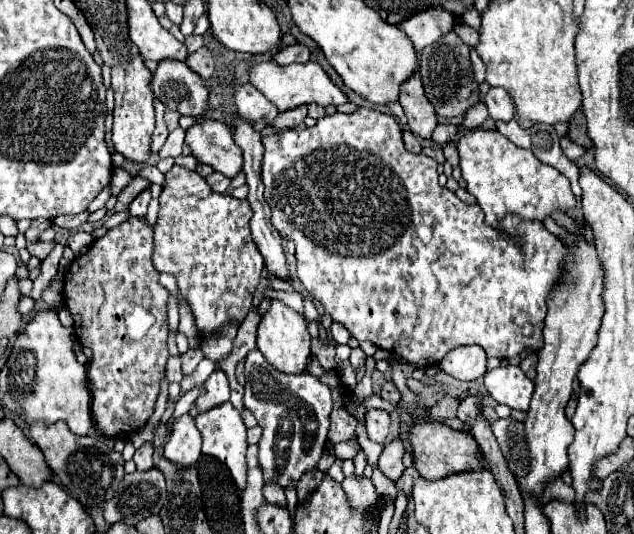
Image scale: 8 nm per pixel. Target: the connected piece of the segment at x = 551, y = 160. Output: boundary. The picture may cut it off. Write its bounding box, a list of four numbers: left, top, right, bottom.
[495,119,583,197]

